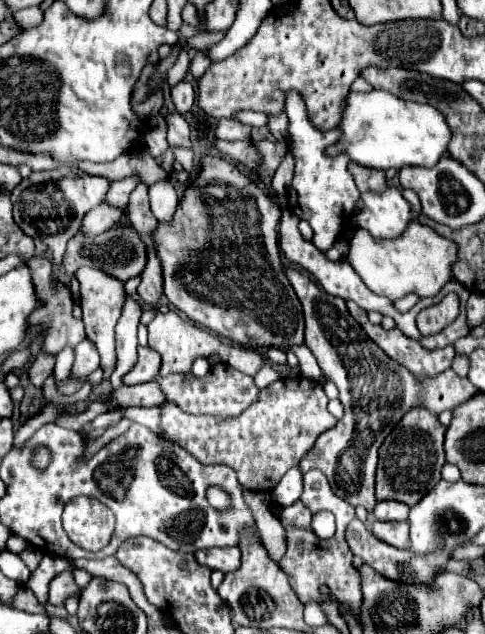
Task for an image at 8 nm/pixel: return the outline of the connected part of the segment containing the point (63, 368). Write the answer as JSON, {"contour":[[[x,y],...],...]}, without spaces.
{"contour":[[[66,347],[66,349],[62,349],[56,355],[56,367],[54,367],[54,379],[56,379],[56,383],[62,383],[62,381],[68,379],[72,363],[74,363],[74,349],[72,347]]]}

